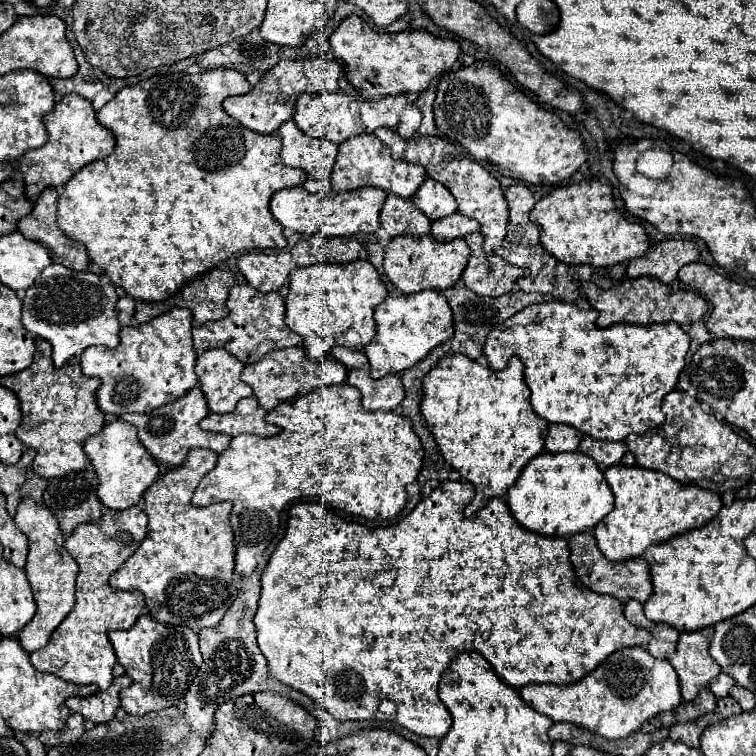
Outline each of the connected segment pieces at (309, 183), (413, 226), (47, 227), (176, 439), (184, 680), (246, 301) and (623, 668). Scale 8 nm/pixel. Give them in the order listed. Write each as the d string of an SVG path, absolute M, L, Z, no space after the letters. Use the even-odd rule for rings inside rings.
M292 119L278 129L278 135L282 139L280 157L284 165L302 169L308 175L304 189L310 193L328 193L330 173L336 161L338 147L328 139L314 139L304 135Z
M392 193L386 197L386 203L382 207L380 225L390 237L430 233L430 219L420 213L410 199Z
M46 189L34 203L34 209L20 219L18 231L32 241L38 241L48 249L48 255L54 263L60 263L74 271L88 269L90 257L84 245L68 245L68 237L60 231L56 223L58 193L56 189Z
M194 387L192 391L188 391L184 397L180 397L174 403L168 403L164 407L158 407L152 413L146 415L122 415L124 421L132 423L138 429L138 439L140 443L146 447L146 451L160 463L166 463L170 467L178 467L184 459L186 453L194 447L204 447L210 449L214 453L222 453L228 443L230 443L230 435L224 433L206 433L198 427L198 421L204 419L210 413L204 393L200 391L200 387Z
M150 613L140 615L132 629L110 631L108 637L118 663L132 679L132 685L120 691L120 705L130 715L144 715L178 705L202 665L198 635L188 627L156 623Z
M234 285L228 295L228 315L218 321L210 321L204 325L192 327L194 347L198 351L210 347L222 347L236 355L244 365L260 361L272 349L286 349L294 345L302 345L302 339L284 323L284 299L280 293L258 293L248 285Z
M624 647L602 661L592 673L572 685L532 683L520 689L522 699L552 721L566 721L584 727L604 739L624 739L636 733L642 723L682 703L678 675L668 659L652 657L644 647Z

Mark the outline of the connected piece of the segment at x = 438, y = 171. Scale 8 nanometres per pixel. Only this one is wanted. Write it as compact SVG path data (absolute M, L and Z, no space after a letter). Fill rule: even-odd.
M378 129L374 135L390 147L396 159L422 165L430 179L448 187L454 199L458 201L458 213L470 219L476 219L482 225L486 252L502 253L506 237L506 223L508 223L508 205L506 205L502 187L496 177L492 177L478 161L464 157L464 153L458 153L456 147L444 138L416 133L412 139L402 139L396 131L390 131L390 129Z

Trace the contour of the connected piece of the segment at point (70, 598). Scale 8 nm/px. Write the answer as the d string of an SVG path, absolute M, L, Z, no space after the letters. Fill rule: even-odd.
M24 499L18 505L14 523L20 525L20 531L24 531L24 535L28 537L28 559L26 559L24 571L32 585L34 599L38 605L32 621L28 625L24 625L24 629L20 633L16 633L16 637L28 653L34 653L48 643L52 631L70 613L70 609L74 605L74 581L76 581L78 565L64 549L64 537L58 529L58 521L52 517L52 513L44 505L34 503L32 499Z

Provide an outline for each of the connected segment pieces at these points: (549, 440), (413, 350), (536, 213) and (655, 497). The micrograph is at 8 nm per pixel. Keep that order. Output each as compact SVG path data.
M552 423L548 427L548 435L546 435L546 449L552 453L562 453L562 451L576 451L578 443L584 435L580 431L576 431L570 425L562 425L562 423Z
M420 291L412 295L392 293L374 311L376 319L376 347L366 347L364 353L370 363L372 379L410 369L424 359L436 345L448 341L454 333L452 311L446 297L438 291Z
M595 178L554 188L534 205L530 221L540 229L540 245L568 265L612 267L644 255L650 247L644 227L626 221L616 211L610 185Z
M612 465L604 471L604 477L614 491L614 509L594 527L594 537L600 551L612 561L626 561L640 557L648 545L668 541L676 535L688 533L692 529L704 527L712 517L718 515L722 507L722 497L718 493L674 481L664 473L642 467Z

